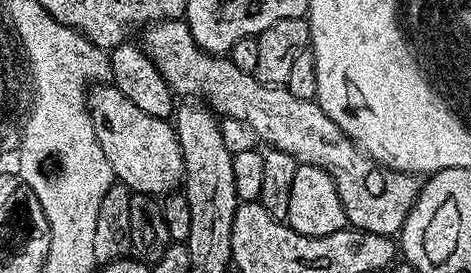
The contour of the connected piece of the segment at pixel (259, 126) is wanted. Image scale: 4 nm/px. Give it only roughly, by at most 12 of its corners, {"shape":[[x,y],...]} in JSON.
{"shape":[[187,20],[138,44],[180,99],[324,169],[348,225],[395,238],[420,194],[315,101],[206,52]]}

